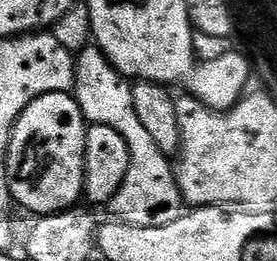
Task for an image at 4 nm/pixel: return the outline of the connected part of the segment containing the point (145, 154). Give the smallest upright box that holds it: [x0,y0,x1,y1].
[73,46,184,224]

